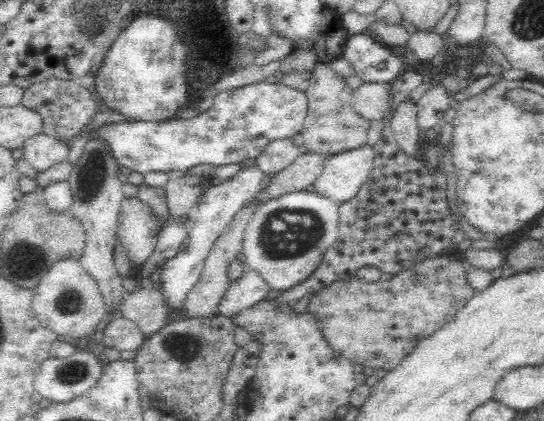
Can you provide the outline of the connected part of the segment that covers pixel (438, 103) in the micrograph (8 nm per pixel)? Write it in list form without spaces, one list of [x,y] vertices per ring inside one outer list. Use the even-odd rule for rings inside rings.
[[[441,83],[421,95],[417,103],[416,126],[420,132],[442,124],[444,112],[449,108],[450,92]]]

